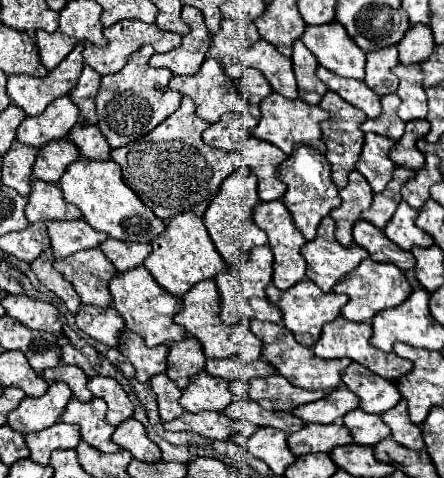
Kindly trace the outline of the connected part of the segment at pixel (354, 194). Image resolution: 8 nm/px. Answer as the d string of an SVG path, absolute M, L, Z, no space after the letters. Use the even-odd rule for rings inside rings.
M352 171L348 187L340 189L340 197L342 197L342 205L338 209L332 209L330 217L336 221L338 243L344 247L350 247L354 243L352 241L354 223L360 221L362 211L370 207L374 193L362 175L358 171Z

